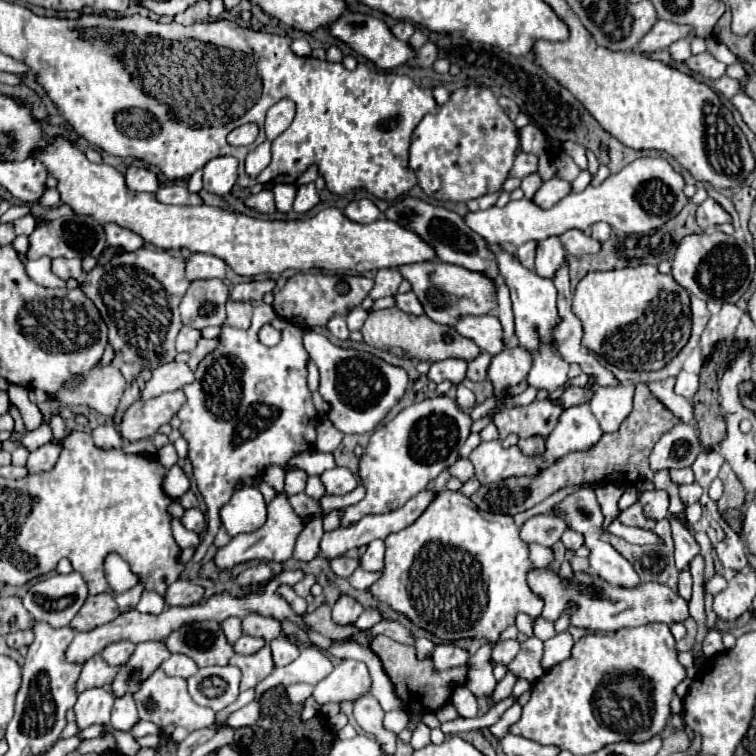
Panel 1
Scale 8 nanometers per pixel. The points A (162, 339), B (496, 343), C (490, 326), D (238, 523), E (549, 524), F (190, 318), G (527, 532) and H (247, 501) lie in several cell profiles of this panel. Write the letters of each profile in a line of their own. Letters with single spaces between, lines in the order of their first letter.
A
B C
D H
E G
F

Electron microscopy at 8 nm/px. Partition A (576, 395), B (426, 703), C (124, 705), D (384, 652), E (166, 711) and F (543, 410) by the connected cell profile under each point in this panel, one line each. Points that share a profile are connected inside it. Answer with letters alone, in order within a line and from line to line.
A
B D
C
E
F

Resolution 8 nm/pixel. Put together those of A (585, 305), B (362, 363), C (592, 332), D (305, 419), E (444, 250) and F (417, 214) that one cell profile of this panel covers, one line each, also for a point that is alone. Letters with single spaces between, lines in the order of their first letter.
A C
B
D
E F

